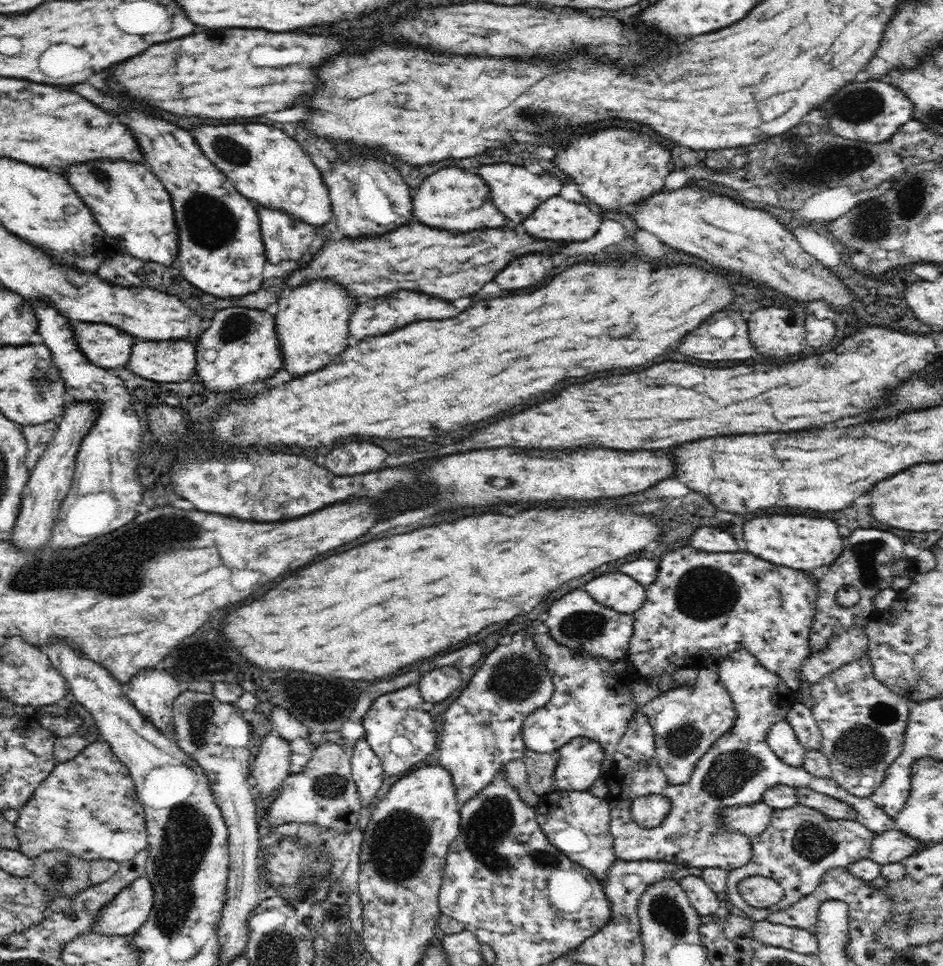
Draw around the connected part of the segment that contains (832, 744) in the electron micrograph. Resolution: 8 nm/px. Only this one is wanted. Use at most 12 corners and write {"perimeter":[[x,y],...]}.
{"perimeter":[[867,652],[810,688],[832,779],[869,797],[902,752],[908,699]]}

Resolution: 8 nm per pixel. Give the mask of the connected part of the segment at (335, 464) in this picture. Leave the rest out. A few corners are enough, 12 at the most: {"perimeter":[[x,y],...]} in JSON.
{"perimeter":[[348,442],[326,456],[334,474],[374,472],[386,450],[370,442]]}

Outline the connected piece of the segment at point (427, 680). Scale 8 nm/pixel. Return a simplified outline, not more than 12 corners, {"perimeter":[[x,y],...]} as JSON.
{"perimeter":[[442,666],[421,676],[426,702],[442,702],[461,685],[460,672]]}

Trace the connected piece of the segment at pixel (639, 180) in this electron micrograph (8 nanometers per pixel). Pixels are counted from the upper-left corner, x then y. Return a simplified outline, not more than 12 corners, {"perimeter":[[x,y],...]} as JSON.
{"perimeter":[[630,128],[558,138],[556,166],[608,210],[662,190],[668,148]]}

